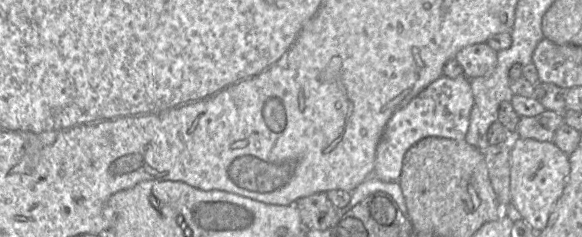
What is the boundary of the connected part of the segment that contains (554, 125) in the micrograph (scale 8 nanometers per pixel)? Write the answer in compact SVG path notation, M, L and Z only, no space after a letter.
M545 109L536 116L520 117L513 137L553 142L556 130L563 123L563 113Z

